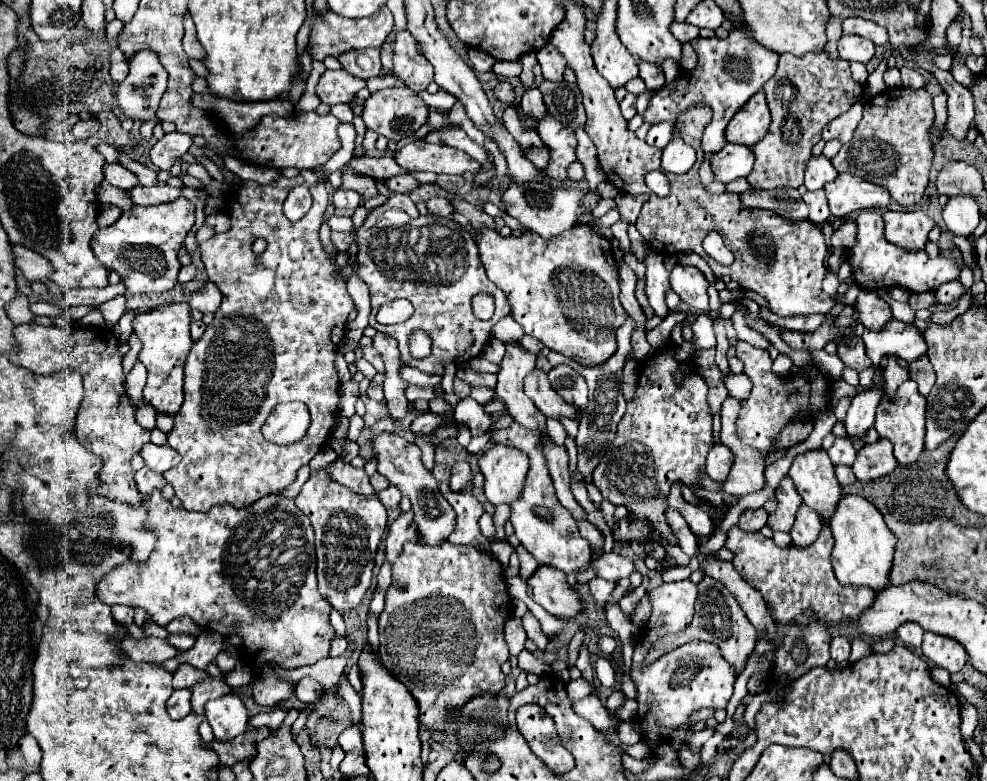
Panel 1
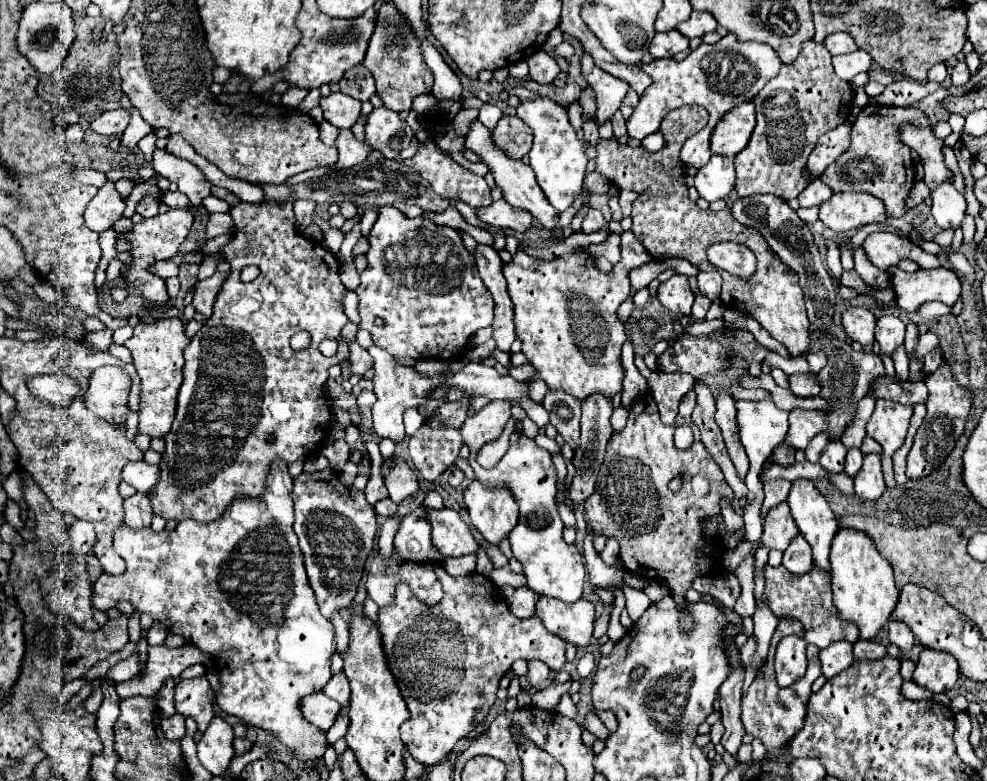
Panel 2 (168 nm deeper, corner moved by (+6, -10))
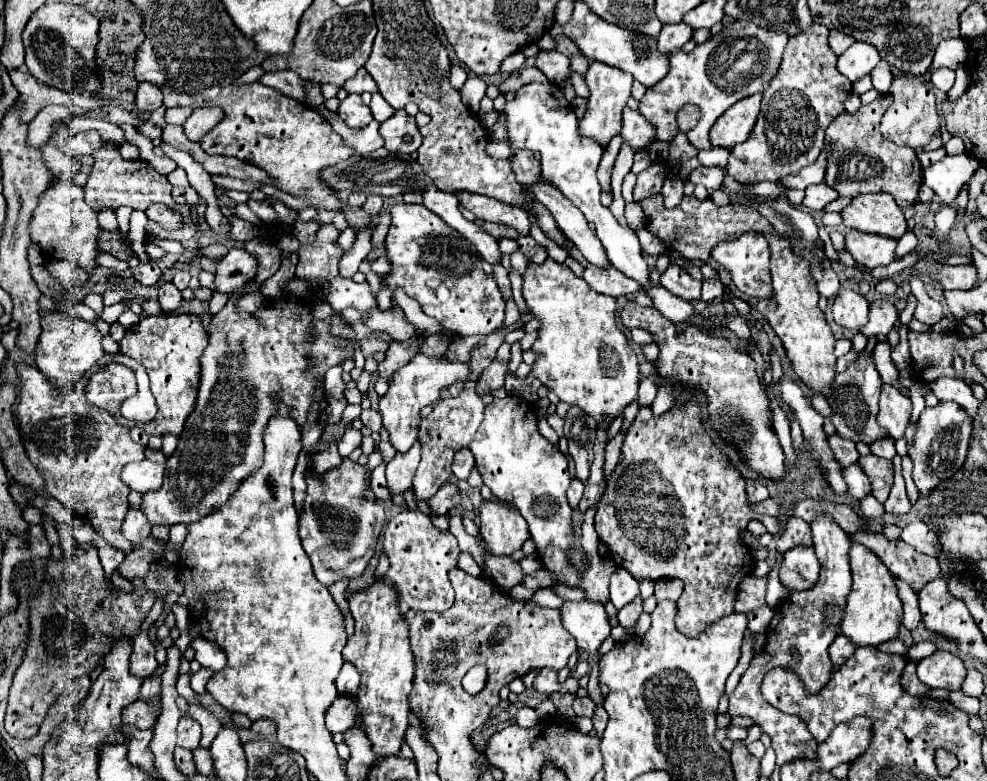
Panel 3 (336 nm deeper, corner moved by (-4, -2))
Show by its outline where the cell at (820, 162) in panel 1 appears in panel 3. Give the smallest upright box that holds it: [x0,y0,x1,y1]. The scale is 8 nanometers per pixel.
[803,182,837,210]

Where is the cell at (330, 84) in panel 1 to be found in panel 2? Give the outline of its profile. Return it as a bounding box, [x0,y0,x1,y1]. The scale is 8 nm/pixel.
[321,92,361,128]

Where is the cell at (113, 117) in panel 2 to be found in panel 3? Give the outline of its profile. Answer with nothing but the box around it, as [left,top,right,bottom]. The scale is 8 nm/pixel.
[135,82,163,114]

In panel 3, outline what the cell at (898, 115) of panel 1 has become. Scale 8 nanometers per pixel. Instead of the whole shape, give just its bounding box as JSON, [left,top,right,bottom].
[825,94,923,208]

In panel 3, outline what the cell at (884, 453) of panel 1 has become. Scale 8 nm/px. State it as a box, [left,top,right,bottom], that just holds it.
[859,454,893,502]

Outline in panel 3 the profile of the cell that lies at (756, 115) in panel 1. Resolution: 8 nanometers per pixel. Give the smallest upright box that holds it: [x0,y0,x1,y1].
[711,94,761,148]

